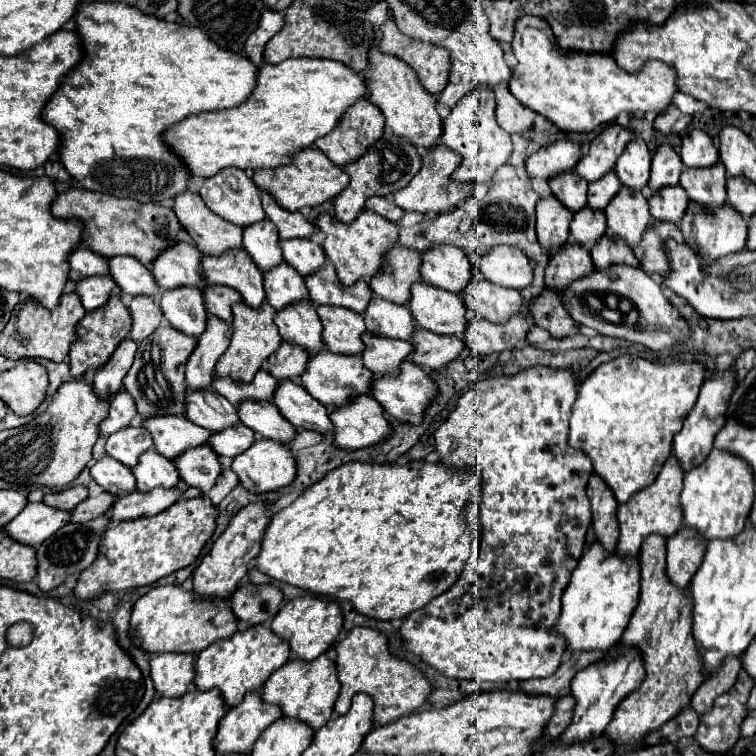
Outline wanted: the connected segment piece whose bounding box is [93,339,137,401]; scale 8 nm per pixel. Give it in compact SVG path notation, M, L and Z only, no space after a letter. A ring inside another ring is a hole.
M125 339L113 353L113 357L107 361L107 365L103 365L103 369L95 371L93 377L93 391L97 397L109 401L111 397L117 395L117 391L121 391L123 385L123 377L127 373L127 369L133 363L137 351L137 343L131 339Z

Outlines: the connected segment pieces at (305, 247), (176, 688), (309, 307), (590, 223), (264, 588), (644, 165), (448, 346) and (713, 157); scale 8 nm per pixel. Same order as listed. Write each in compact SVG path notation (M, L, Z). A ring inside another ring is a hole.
M289 239L281 241L285 263L289 263L301 277L315 273L325 263L323 249L311 239Z
M161 653L151 659L151 681L161 697L181 697L193 681L195 655Z
M311 301L289 305L287 309L279 311L275 317L275 325L279 327L279 335L283 341L299 345L309 355L325 349L321 339L323 327Z
M589 207L583 211L577 211L571 223L571 237L591 249L601 237L605 235L605 213L603 211L591 211Z
M241 585L235 595L231 595L231 609L239 621L247 625L261 625L277 615L283 595L273 585Z
M643 139L631 141L615 165L615 173L619 181L625 187L637 191L645 189L649 181L649 169L651 169L651 153Z
M415 329L411 339L415 351L411 353L411 361L427 371L439 371L455 361L463 349L463 341L447 335L435 335L431 331Z
M693 129L683 137L681 159L685 167L711 167L719 161L719 151L705 131Z

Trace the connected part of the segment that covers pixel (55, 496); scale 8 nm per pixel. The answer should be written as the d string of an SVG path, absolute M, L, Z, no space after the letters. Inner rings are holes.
M69 487L65 491L57 491L57 493L47 493L43 497L43 501L49 507L55 509L63 509L63 511L71 511L75 505L79 505L83 499L87 499L87 489L85 487Z

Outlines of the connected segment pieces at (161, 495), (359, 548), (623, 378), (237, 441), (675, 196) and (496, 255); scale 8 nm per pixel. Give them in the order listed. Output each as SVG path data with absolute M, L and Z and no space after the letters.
M157 487L155 491L149 493L141 493L141 491L133 491L131 495L123 495L119 499L115 499L115 503L109 509L111 515L111 523L119 523L119 521L129 521L129 519L139 519L139 517L151 517L155 513L161 513L163 509L171 507L181 495L181 489L163 489Z
M411 461L405 467L401 465L369 465L369 463L345 463L343 467L337 467L335 471L329 471L319 483L313 483L309 489L305 489L289 507L281 509L279 513L275 513L265 529L263 535L263 545L259 555L255 557L255 567L269 575L275 581L283 581L289 585L295 585L299 589L317 593L317 595L327 595L331 599L339 599L339 601L349 601L357 613L371 617L371 619L381 619L381 621L395 621L395 619L403 619L407 615L411 615L413 611L425 607L433 597L445 593L459 577L463 565L467 563L469 555L471 555L471 543L479 537L481 527L475 525L471 527L471 539L469 539L469 529L467 529L467 521L461 515L463 505L479 495L479 483L481 483L481 471L479 469L471 469L467 471L451 471L441 467L439 463L421 463L421 461Z
M633 355L601 363L579 385L569 427L569 447L583 451L591 459L593 473L609 485L617 503L627 503L631 495L657 479L671 455L673 435L695 407L703 381L705 369L699 363L655 365Z
M241 423L235 427L223 429L219 433L213 433L207 441L207 445L211 445L211 449L217 455L223 455L229 459L235 459L237 455L247 451L247 447L251 447L251 443L255 443L255 433Z
M679 185L665 187L663 191L649 195L649 207L655 221L667 221L677 225L683 219L687 205L689 205L687 193Z
M493 247L489 255L481 257L479 271L483 277L499 287L523 291L533 283L533 265L517 247Z

